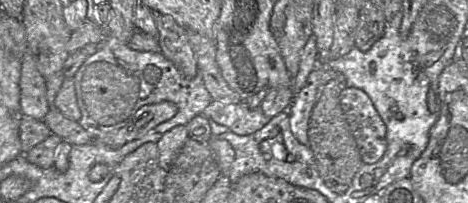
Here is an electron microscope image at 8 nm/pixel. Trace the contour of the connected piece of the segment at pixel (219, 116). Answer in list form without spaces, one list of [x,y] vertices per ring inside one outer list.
[[[213,100],[202,114],[242,136],[262,129],[271,119],[261,108],[251,109],[243,101],[237,104],[224,104]]]

